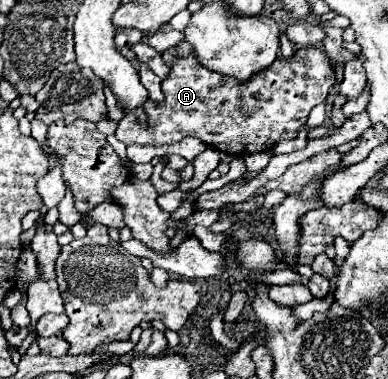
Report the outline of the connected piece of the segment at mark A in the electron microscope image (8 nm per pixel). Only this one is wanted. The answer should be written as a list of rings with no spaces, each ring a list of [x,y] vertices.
[[[185,42],[165,50],[163,60],[171,68],[169,76],[161,84],[165,100],[159,104],[147,100],[143,104],[149,120],[145,128],[137,124],[137,116],[133,116],[133,112],[125,114],[115,132],[117,140],[125,144],[163,146],[193,136],[207,146],[233,156],[267,152],[279,140],[295,138],[299,128],[305,126],[309,112],[317,104],[325,102],[329,88],[335,84],[333,64],[317,46],[295,50],[289,60],[279,56],[269,68],[255,72],[249,82],[237,82],[231,76],[207,70],[197,60],[193,48]]]

